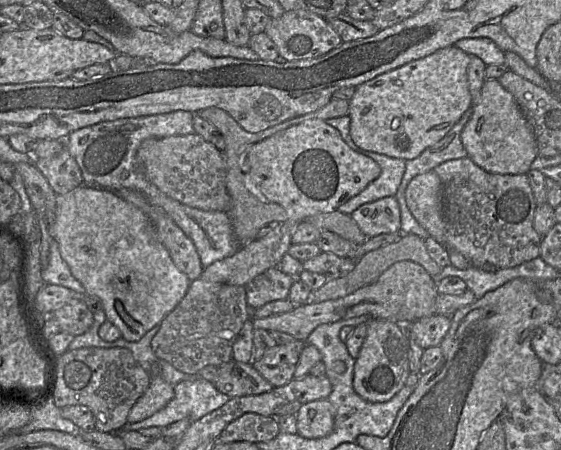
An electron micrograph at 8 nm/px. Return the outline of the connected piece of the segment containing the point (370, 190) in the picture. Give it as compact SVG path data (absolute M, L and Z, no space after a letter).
M360 148L355 152L373 159L381 168L378 178L372 181L359 194L355 195L338 207L338 211L351 215L361 205L370 203L381 198L395 196L401 184L406 169L403 159L386 156Z

